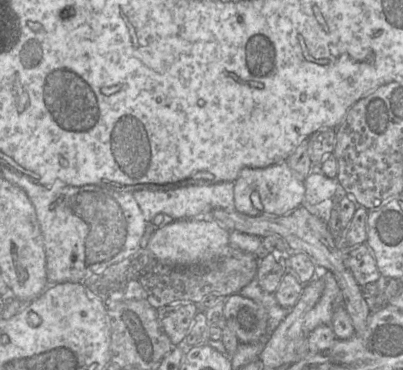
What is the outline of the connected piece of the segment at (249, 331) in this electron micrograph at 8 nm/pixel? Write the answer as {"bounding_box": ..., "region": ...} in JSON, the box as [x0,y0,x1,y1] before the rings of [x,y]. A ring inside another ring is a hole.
{"bounding_box":[225,293,268,343],"region":[[[239,293],[226,298],[225,325],[237,336],[240,343],[253,343],[265,338],[268,323],[266,309]]]}

